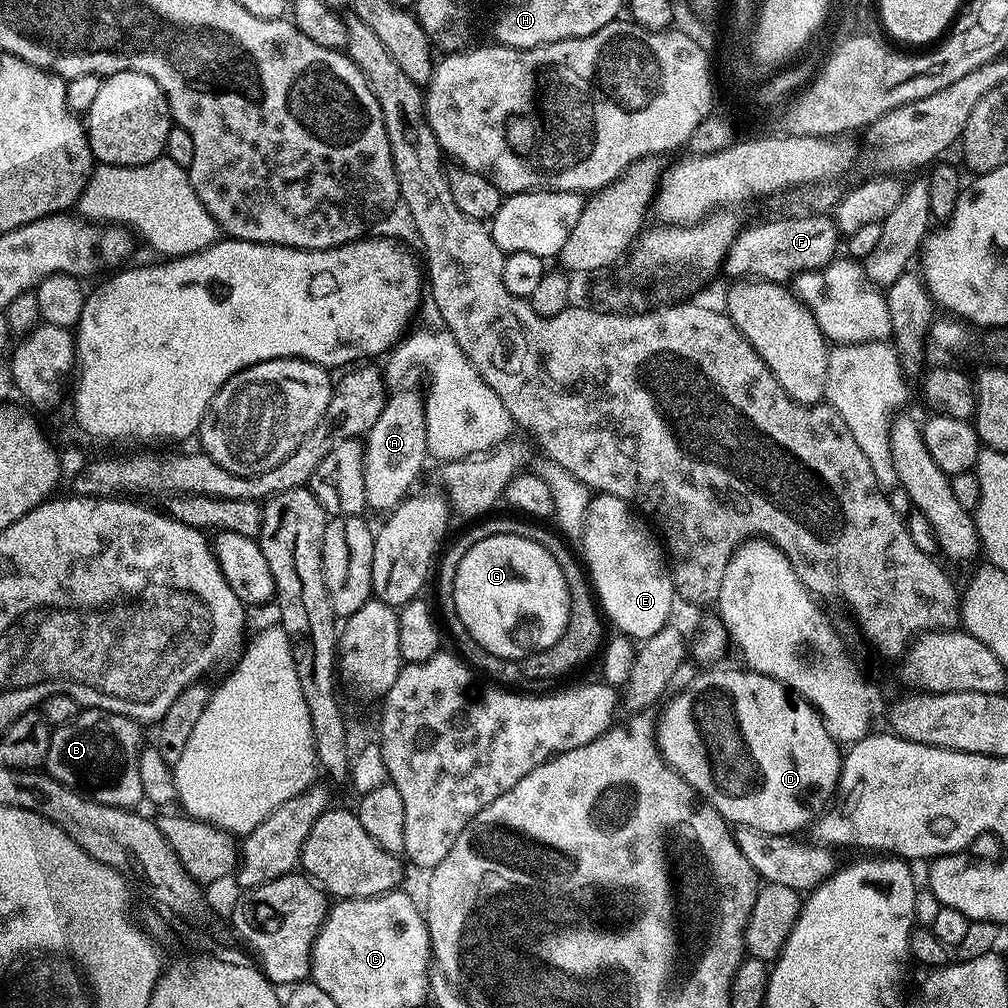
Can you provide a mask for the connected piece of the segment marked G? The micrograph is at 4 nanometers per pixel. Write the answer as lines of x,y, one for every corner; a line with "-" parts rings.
498,534
475,543
462,562
458,562
454,575
454,606
461,625
466,626
470,638
474,638
479,646
491,654
519,662
532,652
554,646
566,630
570,614
566,578
562,578
562,570
558,562
554,562
550,550
538,546
538,542
530,542
530,538
510,534

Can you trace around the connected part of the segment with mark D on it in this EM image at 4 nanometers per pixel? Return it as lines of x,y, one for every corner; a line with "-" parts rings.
724,666
704,670
701,676
696,676
689,682
688,688
682,689
672,701
669,699
663,705
663,708
665,707
664,713
661,714
660,720
658,716
655,721
656,744
660,747
660,755
696,791
700,799
705,800
710,806
714,806
714,810
718,810
718,814
722,814
722,818
728,821
729,825
753,828
759,832
774,834
775,836
800,834
796,832
802,831
803,828
805,831
811,825
814,814
819,813
833,799
836,786
840,782
841,745
833,740
832,735
828,732
828,727
824,724
824,719
803,696
793,694
784,685
779,684
777,680
764,676
761,672
745,670
743,667
740,667
741,669
720,667

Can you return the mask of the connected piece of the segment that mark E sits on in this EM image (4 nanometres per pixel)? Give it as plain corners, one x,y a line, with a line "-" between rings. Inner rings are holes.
597,493
589,501
587,522
584,524
582,537
583,544
582,558
601,611
609,623
612,622
617,627
619,633
629,639
643,642
658,630
667,627
672,606
674,602
676,603
676,595
671,571
666,561
666,552
647,521
643,517
637,517
631,505
616,495

